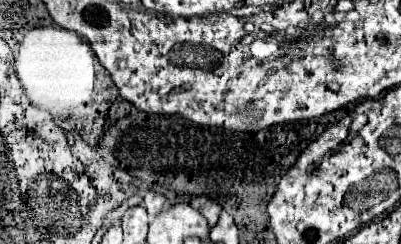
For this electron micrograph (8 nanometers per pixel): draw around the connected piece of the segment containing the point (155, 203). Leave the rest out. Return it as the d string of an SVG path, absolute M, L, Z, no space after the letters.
M148 192L146 198L144 198L144 206L146 206L150 216L158 216L164 208L164 196L156 194L156 192Z

